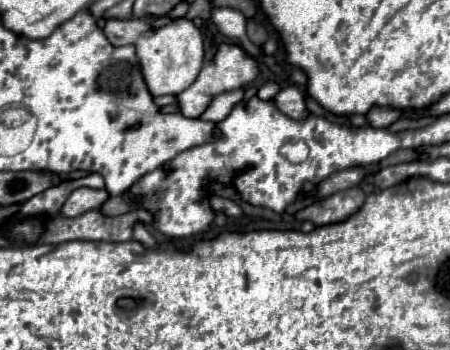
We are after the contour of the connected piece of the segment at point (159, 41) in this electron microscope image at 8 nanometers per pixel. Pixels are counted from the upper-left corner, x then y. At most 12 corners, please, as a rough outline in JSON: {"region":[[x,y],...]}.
{"region":[[108,19],[112,45],[136,45],[154,97],[186,91],[204,67],[190,19],[154,29]]}

